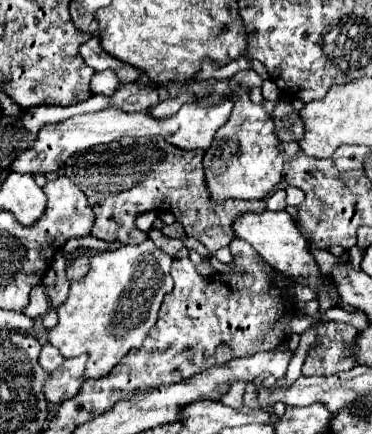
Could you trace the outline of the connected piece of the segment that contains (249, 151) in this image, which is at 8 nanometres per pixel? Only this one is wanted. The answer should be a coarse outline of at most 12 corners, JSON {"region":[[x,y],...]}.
{"region":[[232,77],[234,109],[204,155],[216,201],[266,199],[284,149],[262,103],[262,77]]}

